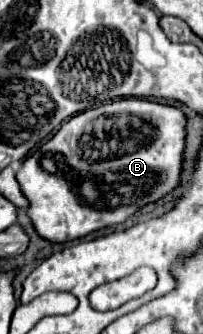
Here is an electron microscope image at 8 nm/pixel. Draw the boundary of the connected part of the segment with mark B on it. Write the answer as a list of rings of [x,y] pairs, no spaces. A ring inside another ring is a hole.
[[[120,99],[98,109],[88,109],[60,127],[60,131],[32,153],[16,173],[22,193],[30,201],[28,217],[40,237],[66,243],[110,225],[120,225],[148,203],[160,201],[180,185],[186,147],[186,115],[182,109],[148,99]],[[112,171],[112,195],[98,191],[98,177]]]

